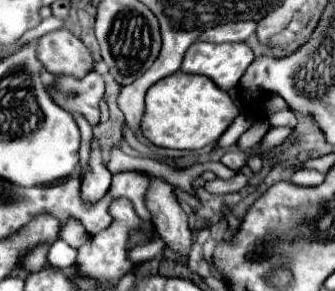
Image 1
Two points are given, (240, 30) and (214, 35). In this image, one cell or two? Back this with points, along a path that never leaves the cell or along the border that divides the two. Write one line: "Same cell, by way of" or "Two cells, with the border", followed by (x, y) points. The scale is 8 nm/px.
Same cell, by way of (227, 30)

